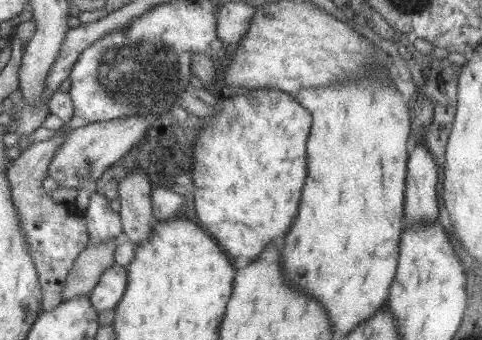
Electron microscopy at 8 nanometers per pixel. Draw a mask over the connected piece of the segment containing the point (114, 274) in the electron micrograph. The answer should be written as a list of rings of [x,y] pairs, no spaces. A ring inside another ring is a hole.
[[[119,264],[107,267],[88,298],[96,313],[113,309],[126,290],[126,270]]]

